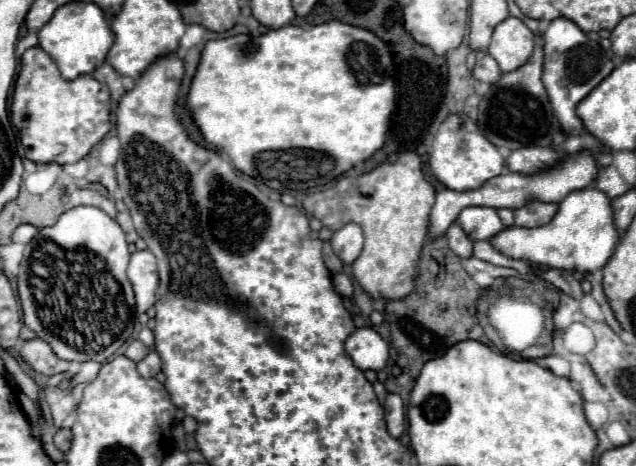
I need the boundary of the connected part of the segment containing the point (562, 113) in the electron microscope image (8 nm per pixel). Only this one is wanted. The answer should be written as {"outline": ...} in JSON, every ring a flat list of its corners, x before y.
{"outline":[[556,18,550,22,548,30,542,36,544,40,544,86,548,90,554,114,564,130,582,128,580,118,576,116,576,104,586,98,614,68,598,42,592,42,572,20]]}

